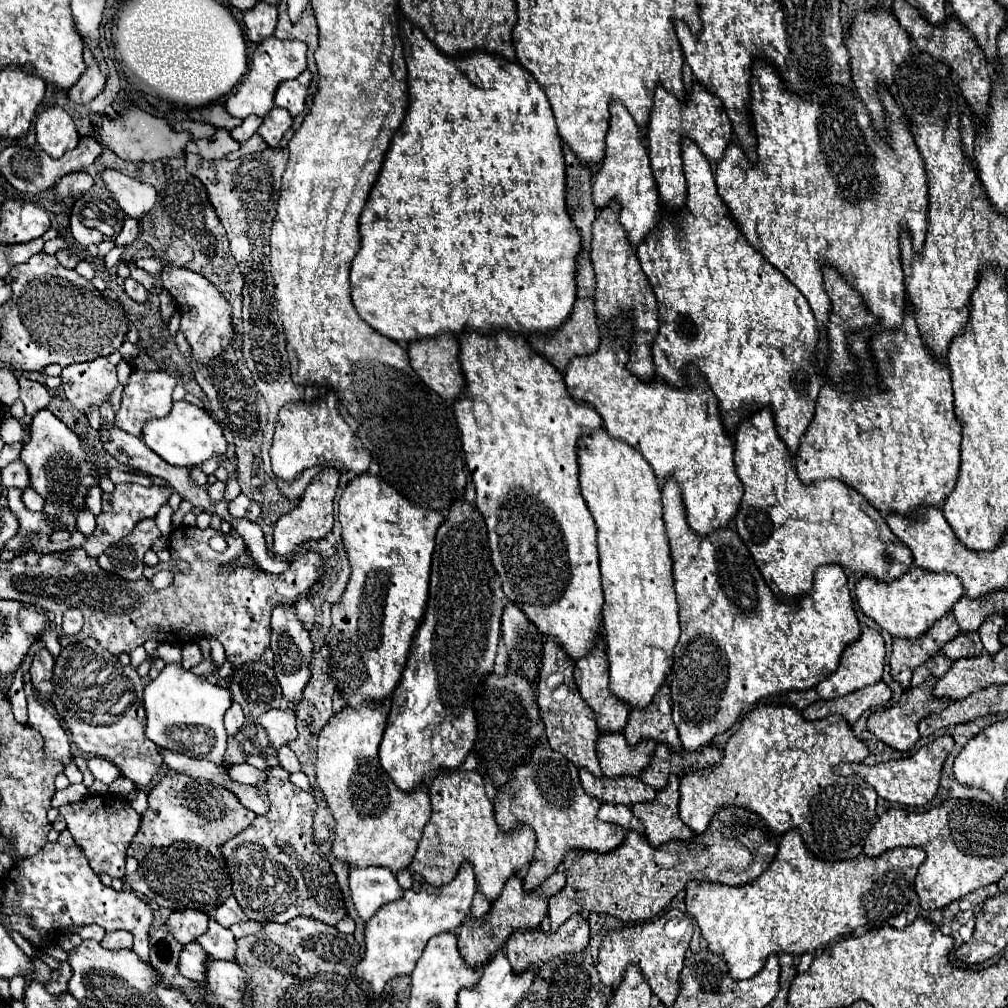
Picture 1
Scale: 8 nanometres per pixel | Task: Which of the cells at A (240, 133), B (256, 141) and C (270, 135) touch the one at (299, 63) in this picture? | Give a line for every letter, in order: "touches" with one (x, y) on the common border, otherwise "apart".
A: touches (253, 114)
B: apart
C: touches (269, 110)

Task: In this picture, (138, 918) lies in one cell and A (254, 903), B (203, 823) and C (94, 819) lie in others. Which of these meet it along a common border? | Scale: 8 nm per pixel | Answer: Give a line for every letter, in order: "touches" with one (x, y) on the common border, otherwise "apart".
A: apart
B: touches (137, 894)
C: touches (82, 852)

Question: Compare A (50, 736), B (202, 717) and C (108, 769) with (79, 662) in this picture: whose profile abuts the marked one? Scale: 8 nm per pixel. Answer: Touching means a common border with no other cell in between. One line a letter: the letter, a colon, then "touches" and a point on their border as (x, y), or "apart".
A: touches (60, 720)
B: touches (145, 717)
C: touches (109, 760)

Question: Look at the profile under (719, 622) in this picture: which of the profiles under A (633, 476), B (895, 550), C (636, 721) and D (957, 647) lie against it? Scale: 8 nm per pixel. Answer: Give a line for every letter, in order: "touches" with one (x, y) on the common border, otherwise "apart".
A: touches (673, 583)
B: touches (766, 582)
C: touches (671, 716)
D: apart

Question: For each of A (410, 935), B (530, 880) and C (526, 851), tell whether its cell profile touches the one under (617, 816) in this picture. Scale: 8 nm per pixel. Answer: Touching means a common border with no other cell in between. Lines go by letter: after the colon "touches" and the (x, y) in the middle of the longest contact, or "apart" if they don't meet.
A: apart
B: touches (608, 823)
C: apart

